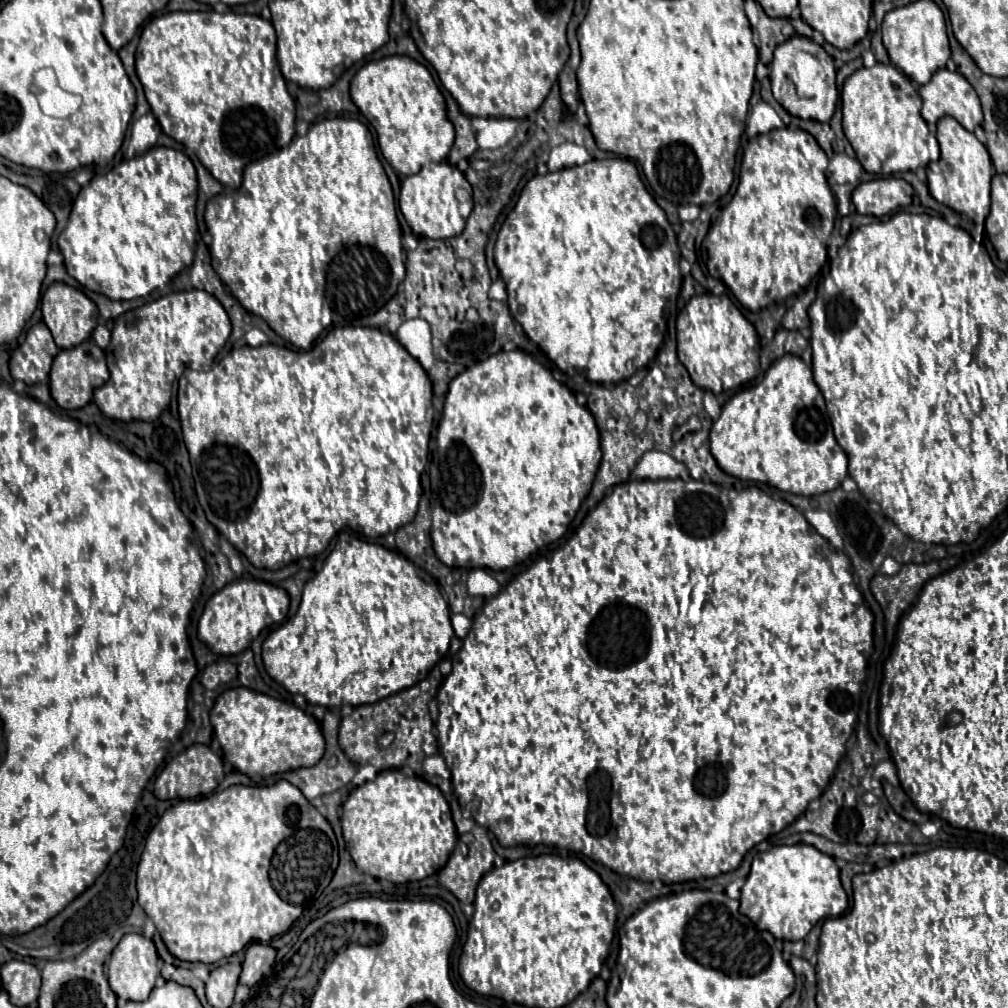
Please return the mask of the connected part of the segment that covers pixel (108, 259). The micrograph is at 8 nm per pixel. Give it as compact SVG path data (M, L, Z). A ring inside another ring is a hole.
M152 147L142 155L124 159L106 175L92 177L92 181L80 189L68 225L58 237L68 275L72 275L82 287L118 301L142 297L164 287L194 259L196 195L198 181L190 157L170 147Z

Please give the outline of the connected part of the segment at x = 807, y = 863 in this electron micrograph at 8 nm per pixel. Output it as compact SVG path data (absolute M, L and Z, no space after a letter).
M780 845L758 853L740 895L740 913L750 917L758 929L770 931L776 939L800 941L810 929L832 915L842 915L848 907L846 891L838 879L836 861L812 845Z

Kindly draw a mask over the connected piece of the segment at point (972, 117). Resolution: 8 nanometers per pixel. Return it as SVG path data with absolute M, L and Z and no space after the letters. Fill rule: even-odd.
M940 69L930 83L920 87L920 97L924 101L922 105L922 117L928 123L936 123L940 117L950 115L954 117L964 129L974 131L980 123L982 123L982 107L980 107L980 99L974 91L974 87L958 73L958 71L948 71L948 69Z

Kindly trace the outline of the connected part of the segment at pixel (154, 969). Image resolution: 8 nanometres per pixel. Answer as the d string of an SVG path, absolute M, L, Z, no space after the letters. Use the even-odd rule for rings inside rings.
M128 933L120 939L120 943L112 951L112 959L108 965L108 983L112 991L128 1001L144 1001L148 999L150 991L154 989L156 977L158 977L158 953L150 939L138 933Z

